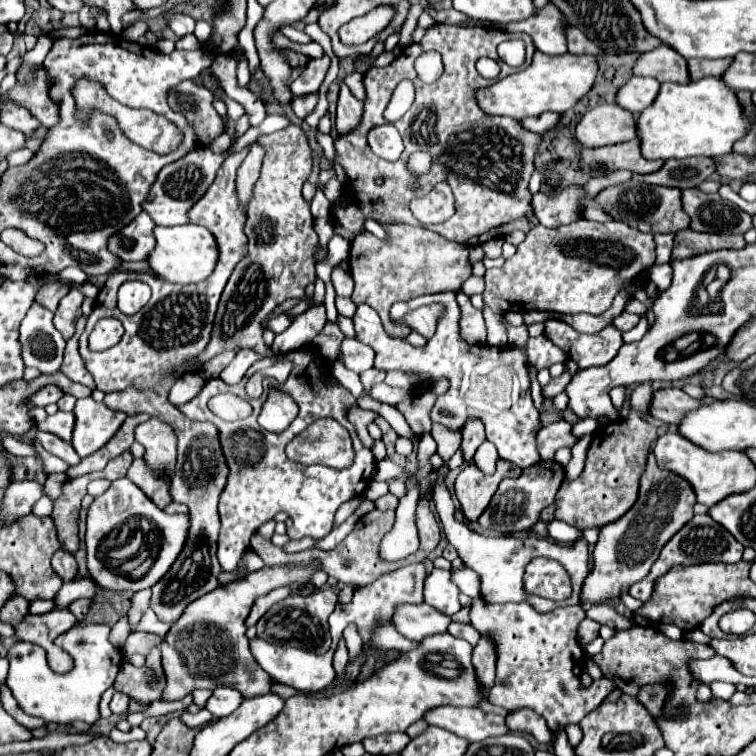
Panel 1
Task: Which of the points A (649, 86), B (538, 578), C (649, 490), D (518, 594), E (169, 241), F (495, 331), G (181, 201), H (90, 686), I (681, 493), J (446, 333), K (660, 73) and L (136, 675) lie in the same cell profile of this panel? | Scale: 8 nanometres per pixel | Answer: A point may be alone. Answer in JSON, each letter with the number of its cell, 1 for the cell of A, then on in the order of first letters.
{"A":1,"B":2,"C":3,"D":4,"E":5,"F":6,"G":7,"H":8,"I":3,"J":9,"K":10,"L":11}

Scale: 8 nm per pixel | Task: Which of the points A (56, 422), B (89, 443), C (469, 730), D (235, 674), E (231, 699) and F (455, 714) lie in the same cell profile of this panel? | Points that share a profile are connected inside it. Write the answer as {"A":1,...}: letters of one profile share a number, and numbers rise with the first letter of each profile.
{"A":1,"B":2,"C":3,"D":4,"E":5,"F":3}

